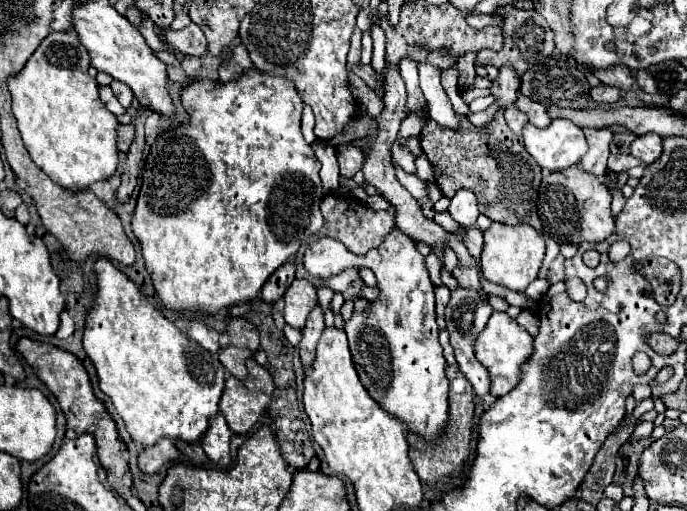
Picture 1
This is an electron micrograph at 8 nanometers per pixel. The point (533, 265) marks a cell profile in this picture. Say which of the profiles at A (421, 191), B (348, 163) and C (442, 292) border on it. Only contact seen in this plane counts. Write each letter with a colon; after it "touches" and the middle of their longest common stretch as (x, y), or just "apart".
A: apart
B: apart
C: apart

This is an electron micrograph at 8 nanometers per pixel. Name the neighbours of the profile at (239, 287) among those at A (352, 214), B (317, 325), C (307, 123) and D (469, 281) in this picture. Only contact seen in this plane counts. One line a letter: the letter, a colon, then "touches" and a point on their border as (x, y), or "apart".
A: touches (322, 215)
B: apart
C: touches (300, 128)
D: apart

